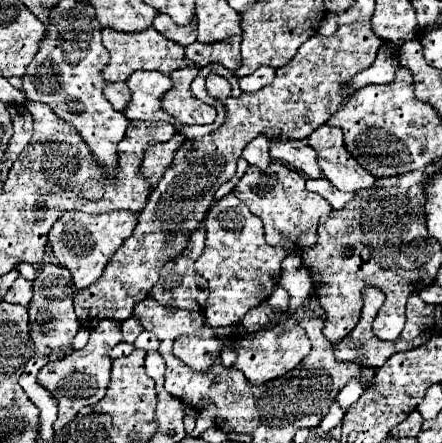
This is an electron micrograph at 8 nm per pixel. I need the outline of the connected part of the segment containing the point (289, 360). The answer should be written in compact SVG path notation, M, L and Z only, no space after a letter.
M282 313L280 319L284 319L284 321L280 321L280 325L274 325L270 329L262 329L258 333L246 333L246 329L242 325L236 325L236 339L232 339L232 341L236 341L234 347L238 347L234 367L240 369L252 385L262 385L262 383L268 383L272 379L286 375L312 349L310 339L306 337L304 329L296 323L296 319L292 315Z

